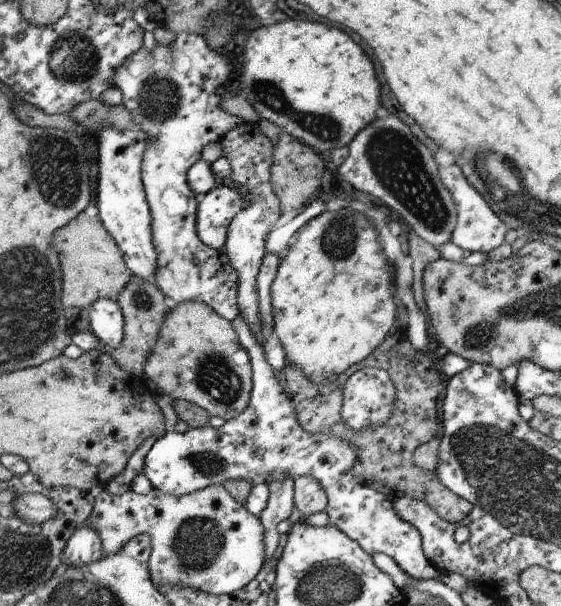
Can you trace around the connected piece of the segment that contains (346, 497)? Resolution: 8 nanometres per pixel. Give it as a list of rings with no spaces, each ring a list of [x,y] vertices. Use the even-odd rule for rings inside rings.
[[[239,315],[231,323],[234,324],[241,339],[242,346],[250,354],[253,364],[253,394],[250,403],[237,418],[227,420],[219,429],[207,425],[202,428],[189,428],[187,432],[167,432],[151,446],[144,457],[142,473],[151,481],[154,488],[171,495],[185,495],[202,490],[213,484],[224,484],[232,479],[246,479],[251,483],[255,477],[262,477],[264,483],[291,476],[297,479],[299,476],[313,476],[318,479],[326,489],[329,505],[325,511],[330,519],[330,524],[346,533],[351,539],[362,544],[363,551],[369,555],[373,553],[385,553],[394,559],[399,567],[415,579],[439,580],[441,572],[426,558],[422,548],[422,534],[414,525],[411,525],[398,516],[394,510],[393,501],[373,490],[370,486],[357,484],[352,479],[351,468],[357,459],[356,449],[353,445],[337,437],[329,437],[328,434],[310,434],[299,424],[295,413],[294,404],[289,395],[285,394],[283,387],[273,375],[270,362],[266,359],[262,345],[251,333],[247,322]]]

